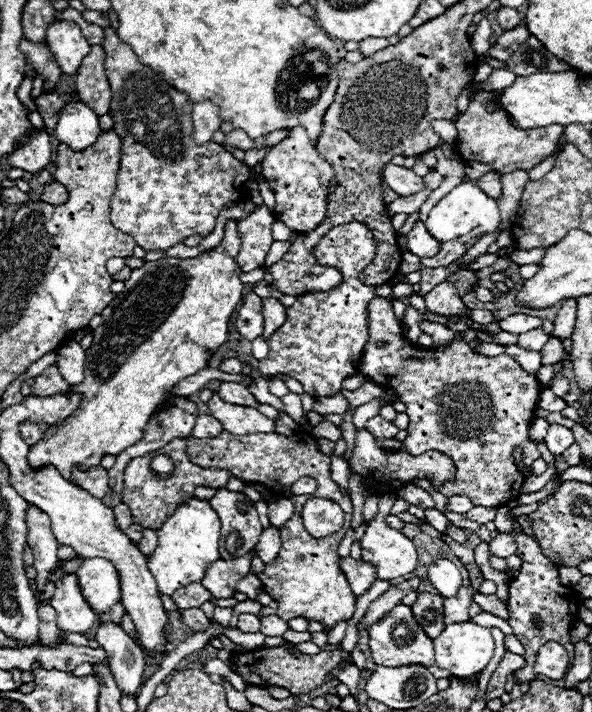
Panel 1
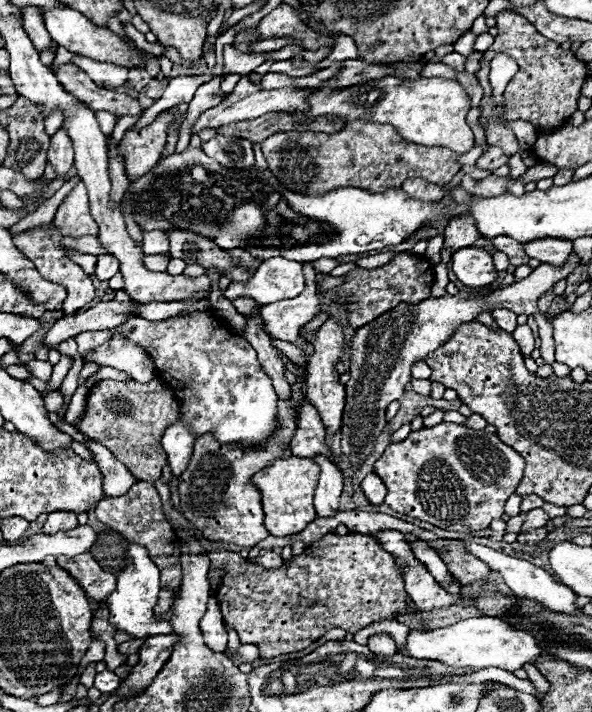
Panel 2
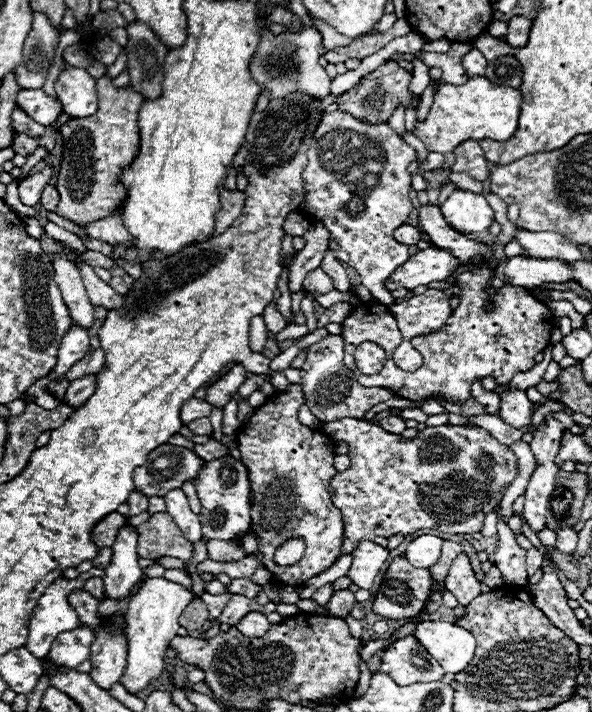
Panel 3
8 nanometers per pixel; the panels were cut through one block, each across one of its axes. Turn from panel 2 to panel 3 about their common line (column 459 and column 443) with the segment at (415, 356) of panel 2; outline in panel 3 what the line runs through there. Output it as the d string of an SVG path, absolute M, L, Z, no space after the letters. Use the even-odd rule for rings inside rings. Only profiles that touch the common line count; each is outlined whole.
M434 288L412 296L408 302L388 306L388 310L396 318L398 328L406 340L442 330L452 314L450 298Z

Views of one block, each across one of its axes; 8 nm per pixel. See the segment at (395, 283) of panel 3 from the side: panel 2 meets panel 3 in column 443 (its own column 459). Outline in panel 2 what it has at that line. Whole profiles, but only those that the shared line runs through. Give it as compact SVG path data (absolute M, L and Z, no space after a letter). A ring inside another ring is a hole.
M460 248L460 252L452 254L450 268L456 278L470 288L488 286L498 276L492 264L492 256L482 248Z

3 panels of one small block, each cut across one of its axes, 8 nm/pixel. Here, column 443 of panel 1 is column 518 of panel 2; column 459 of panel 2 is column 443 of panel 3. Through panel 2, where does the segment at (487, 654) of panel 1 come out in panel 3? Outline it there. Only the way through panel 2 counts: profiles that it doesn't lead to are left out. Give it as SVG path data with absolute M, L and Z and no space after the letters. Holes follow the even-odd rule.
M424 620L414 630L416 640L446 672L462 672L476 650L476 640L464 628L450 622Z

